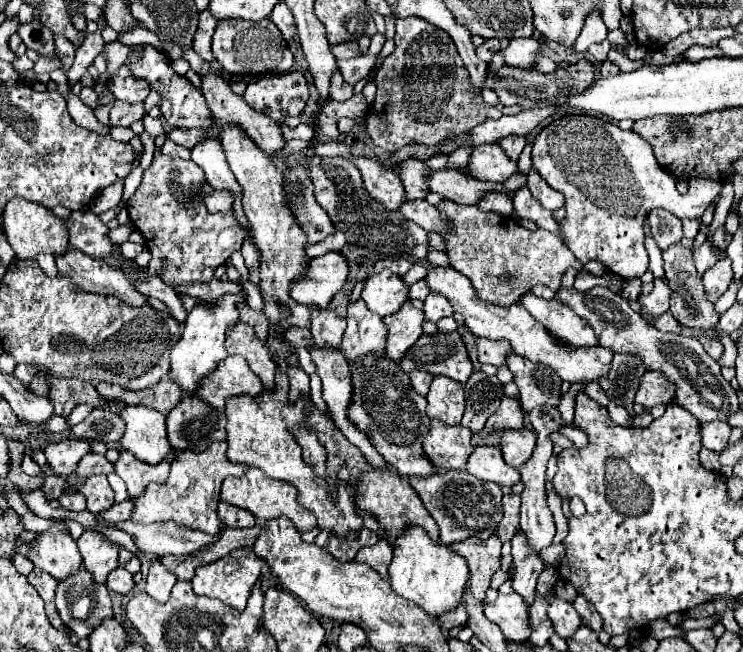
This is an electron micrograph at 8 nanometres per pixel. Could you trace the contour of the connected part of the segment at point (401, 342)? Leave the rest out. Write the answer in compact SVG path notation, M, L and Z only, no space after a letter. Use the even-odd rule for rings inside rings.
M405 302L399 312L383 318L387 326L385 352L389 358L401 360L405 352L417 342L417 338L423 334L421 320L423 320L423 310L417 310L411 302Z

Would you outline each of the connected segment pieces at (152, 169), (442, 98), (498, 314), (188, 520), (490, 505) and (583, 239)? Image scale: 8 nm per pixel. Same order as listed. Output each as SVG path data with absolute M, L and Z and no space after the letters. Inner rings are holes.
M157 156L153 164L145 170L141 186L135 190L135 194L127 200L127 212L133 222L133 226L143 234L153 258L147 266L147 272L163 272L167 276L165 284L193 284L195 280L211 280L217 266L221 266L233 252L241 250L243 240L247 238L247 232L241 228L241 224L235 220L233 212L219 212L209 214L201 198L201 184L205 182L205 172L191 160L181 160L173 156ZM175 190L181 190L183 200L175 194Z
M397 20L395 50L375 74L377 96L371 106L371 118L365 118L365 130L373 144L387 152L403 144L439 144L455 132L471 130L479 120L499 118L501 112L481 100L471 86L467 70L455 52L455 44L433 24L415 20Z
M433 266L429 270L429 274L425 276L425 280L429 282L433 292L443 294L455 312L459 312L467 324L467 328L479 336L479 338L487 338L487 340L507 340L513 350L533 362L541 362L551 366L563 380L567 382L591 382L597 380L599 376L603 376L603 372L607 372L607 368L611 368L611 356L613 350L611 348L565 348L565 344L551 344L551 336L547 336L547 330L525 310L525 306L521 302L501 308L495 304L487 304L483 302L473 284L469 284L469 280L459 274L455 268L441 268L441 266Z
M219 442L219 444L211 444L201 454L179 452L179 460L175 460L175 464L171 464L167 482L161 484L161 486L159 484L149 484L147 492L143 496L133 498L135 500L135 512L133 512L131 520L139 522L139 524L153 524L153 522L173 520L177 524L191 526L191 528L201 530L205 534L217 536L225 526L217 516L221 482L227 476L243 476L249 470L247 466L231 464L225 458L225 450L227 450L227 442Z
M447 470L447 472L435 472L433 476L419 478L411 476L411 486L421 496L425 508L433 516L433 520L439 526L439 542L449 546L455 542L463 542L471 536L477 536L481 540L487 540L497 532L497 526L503 518L501 508L501 486L495 482L483 482L465 470Z
M561 116L559 120L545 126L533 144L533 168L547 178L551 188L559 190L565 196L565 220L559 222L563 244L575 254L575 258L585 266L591 260L599 260L611 274L629 280L641 278L649 268L649 256L645 250L645 218L655 208L665 208L677 218L695 218L699 220L705 208L721 192L721 182L711 178L689 182L689 192L681 196L675 188L671 174L659 168L651 146L633 130L621 130L617 124L611 124L597 116Z

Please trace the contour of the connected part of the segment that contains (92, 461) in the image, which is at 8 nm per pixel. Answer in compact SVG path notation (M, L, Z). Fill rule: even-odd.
M85 454L85 458L79 462L79 468L75 474L69 474L65 478L77 478L77 476L91 476L91 474L111 474L115 472L113 464L107 462L105 456L99 454Z

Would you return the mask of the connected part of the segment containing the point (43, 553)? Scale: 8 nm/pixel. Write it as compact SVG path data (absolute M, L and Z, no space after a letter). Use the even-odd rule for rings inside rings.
M51 526L49 530L39 532L33 542L35 546L25 558L31 560L35 568L49 572L57 580L63 580L71 572L77 572L83 562L75 540L61 526Z

